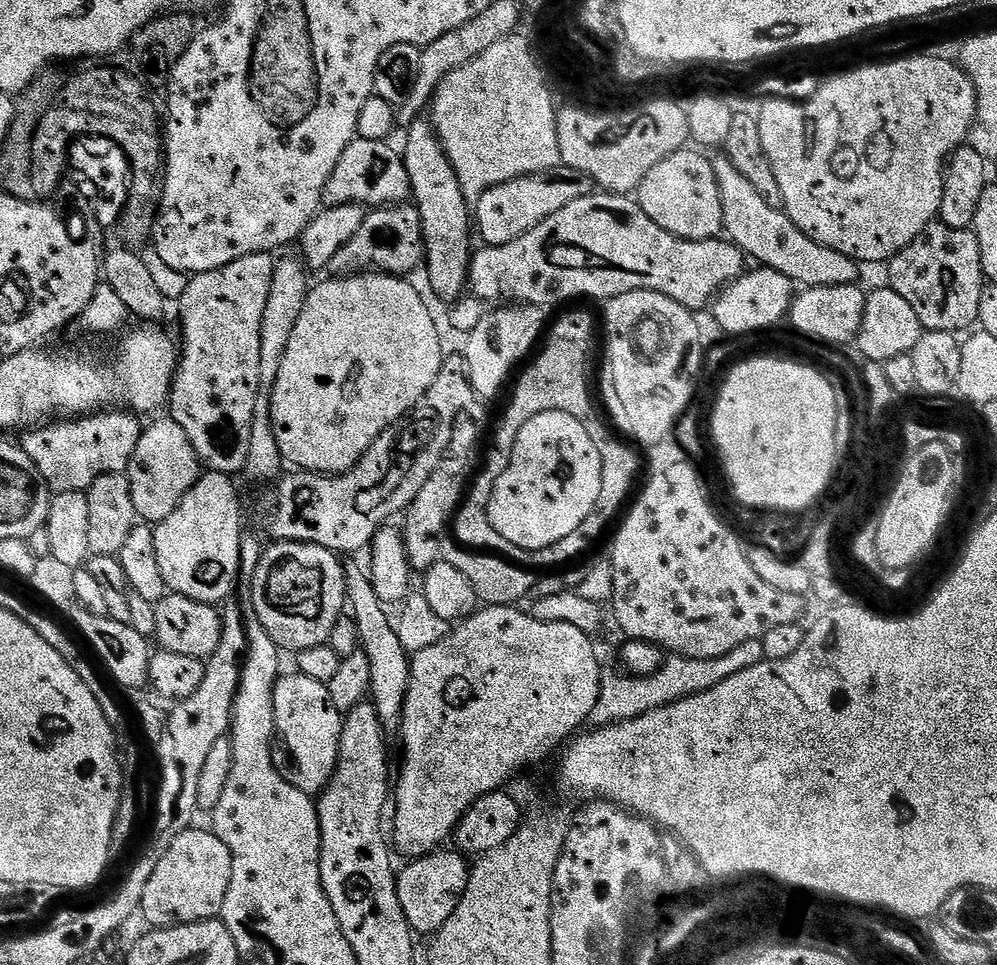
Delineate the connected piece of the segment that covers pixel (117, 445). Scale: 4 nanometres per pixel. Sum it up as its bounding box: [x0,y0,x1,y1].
[22,410,142,493]

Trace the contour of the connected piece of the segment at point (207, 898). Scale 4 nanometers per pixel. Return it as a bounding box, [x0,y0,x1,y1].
[139,826,232,929]

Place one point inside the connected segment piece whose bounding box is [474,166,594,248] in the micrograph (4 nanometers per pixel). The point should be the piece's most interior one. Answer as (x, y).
(504, 212)

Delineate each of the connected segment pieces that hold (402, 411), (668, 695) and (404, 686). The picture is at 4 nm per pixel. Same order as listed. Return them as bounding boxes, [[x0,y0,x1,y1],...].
[[272,272,446,474],[591,640,765,726],[344,559,411,734]]

